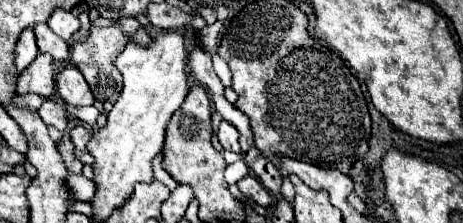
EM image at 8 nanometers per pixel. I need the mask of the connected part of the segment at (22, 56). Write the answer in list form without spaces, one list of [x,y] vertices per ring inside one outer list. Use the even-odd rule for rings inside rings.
[[[26,29],[22,35],[20,35],[20,41],[16,43],[16,73],[20,75],[38,55],[38,47],[36,47],[36,39],[34,39],[34,33],[32,29]]]

